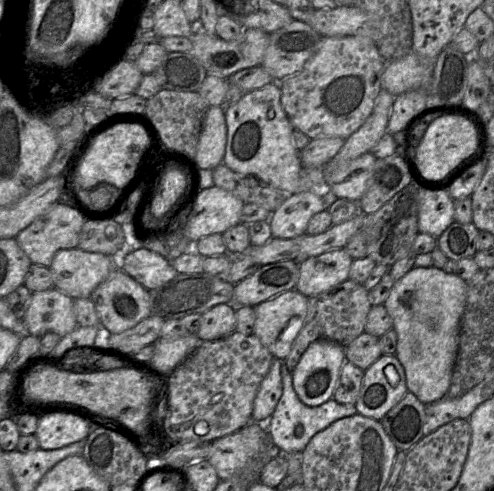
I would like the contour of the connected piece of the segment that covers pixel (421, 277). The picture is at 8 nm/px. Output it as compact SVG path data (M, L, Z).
M414 266L394 283L383 304L397 333L395 356L405 370L407 389L425 405L440 401L448 394L458 354L466 291L467 282L457 274L434 266Z

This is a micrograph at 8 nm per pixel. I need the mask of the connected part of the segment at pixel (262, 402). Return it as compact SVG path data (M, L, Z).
M274 358L254 400L252 421L266 423L282 396L281 360Z

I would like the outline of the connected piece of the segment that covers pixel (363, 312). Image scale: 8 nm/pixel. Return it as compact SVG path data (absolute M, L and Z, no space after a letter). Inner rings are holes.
M348 279L334 288L308 298L308 310L298 336L293 342L289 355L284 359L287 369L292 372L309 344L318 339L327 339L346 348L354 339L365 332L368 313L372 305L369 291L363 284Z

